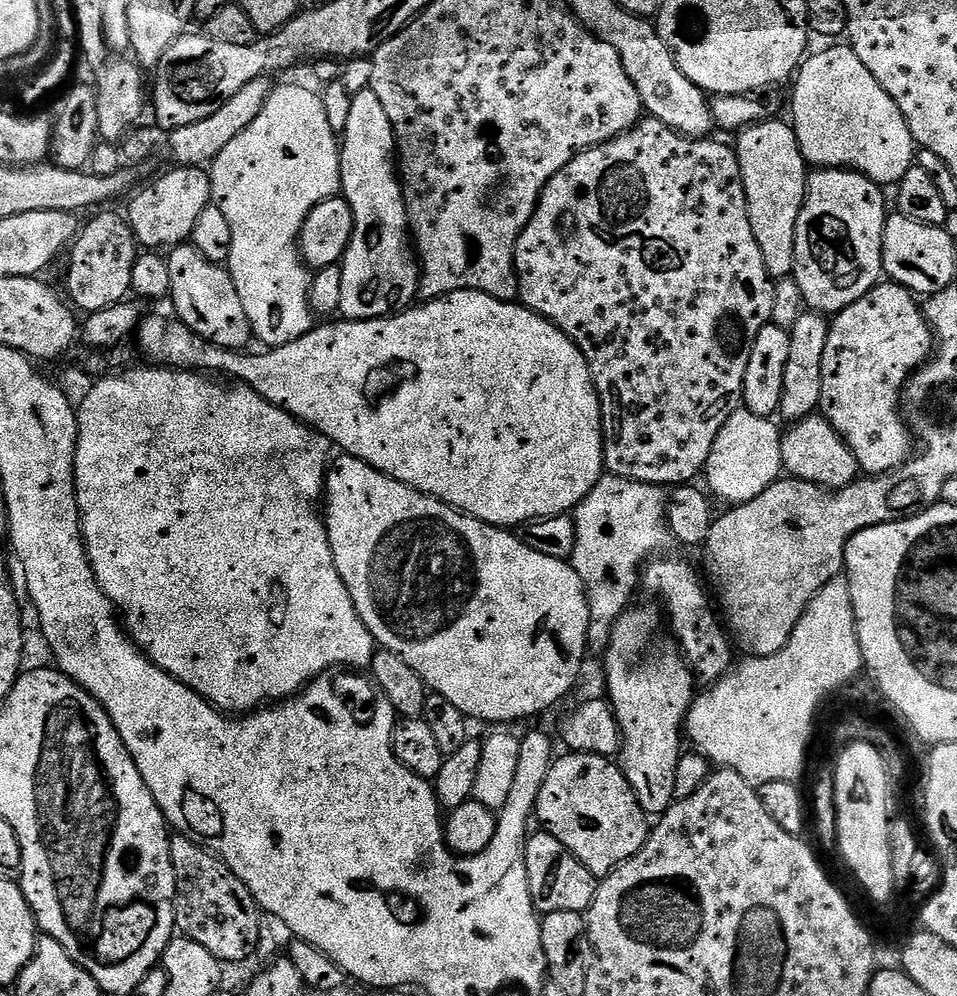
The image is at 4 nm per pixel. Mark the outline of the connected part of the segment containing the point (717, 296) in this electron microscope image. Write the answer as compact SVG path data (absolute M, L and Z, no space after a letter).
M641 119L639 124L629 128L621 136L615 136L612 140L599 144L597 148L588 148L584 152L578 153L568 165L562 170L558 170L558 174L554 174L554 178L550 178L550 182L544 187L544 192L540 195L540 202L536 207L536 213L532 215L526 230L522 230L522 234L516 243L516 281L520 287L519 303L530 309L534 314L546 318L554 326L558 326L558 330L562 330L562 334L570 337L578 346L578 350L582 350L582 354L590 366L590 374L600 403L602 434L604 435L604 467L611 475L621 476L623 480L661 486L669 486L668 484L672 484L671 486L688 486L695 481L692 479L696 475L699 477L703 473L710 458L710 450L714 446L714 438L718 438L718 430L722 430L722 426L726 426L730 414L734 414L743 405L744 379L746 378L746 366L750 366L750 350L754 346L758 334L773 319L772 311L776 308L776 292L772 289L774 281L768 275L766 262L762 262L762 250L758 250L758 242L754 242L754 230L750 230L748 203L746 202L742 170L736 157L736 149L729 145L727 148L726 145L719 144L718 141L712 139L683 136L670 126L666 126L661 120Z

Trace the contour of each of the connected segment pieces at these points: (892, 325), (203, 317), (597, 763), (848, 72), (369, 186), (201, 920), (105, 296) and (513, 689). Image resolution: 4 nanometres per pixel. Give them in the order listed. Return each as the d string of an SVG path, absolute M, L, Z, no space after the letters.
M881 282L858 298L858 302L835 313L826 338L826 354L822 354L822 398L819 411L844 440L861 473L879 478L903 468L909 459L914 440L902 415L900 397L913 372L923 368L933 352L932 327L928 325L917 297L901 284Z
M185 242L169 251L166 256L170 270L170 301L175 319L188 327L194 334L206 338L219 348L228 352L239 352L254 337L250 318L246 318L246 310L242 306L242 298L238 298L238 290L234 290L232 276L227 267L214 264L202 258L191 243Z
M581 752L553 759L546 782L542 782L542 794L538 794L535 819L541 820L543 831L558 838L597 878L633 860L650 835L649 817L645 816L619 763L606 756Z
M842 44L842 46L834 46L822 50L814 56L809 55L804 63L797 69L797 74L792 86L794 86L794 90L792 92L792 117L790 117L790 122L795 130L795 136L798 138L799 149L802 150L803 158L811 167L817 169L847 168L862 173L875 184L881 186L892 184L891 186L894 186L897 185L901 178L914 166L916 143L910 134L905 118L902 117L902 112L898 109L897 103L886 93L886 90L882 90L882 86L878 85L878 80L870 74L870 70L866 69L866 66L859 61L858 54L854 53L851 45Z
M371 88L355 93L350 102L350 119L346 122L346 130L342 134L342 143L340 144L340 192L344 201L350 206L350 210L354 214L354 222L356 223L350 246L346 250L342 263L339 265L342 270L342 302L340 303L339 315L345 321L382 320L393 314L399 314L413 307L414 301L417 299L420 291L420 266L408 230L408 215L406 214L406 206L404 205L404 190L400 187L397 160L396 135L390 126L390 117L387 116L386 109L382 107L378 94L374 94Z
M176 834L171 837L171 841L172 865L176 871L176 932L183 939L193 940L198 946L204 946L210 954L214 954L216 960L225 965L252 960L262 933L262 912L248 887L220 859L207 852L205 848L197 846L193 840Z
M112 210L101 211L96 214L101 216L94 217L85 228L83 225L79 229L67 253L68 273L64 276L64 288L69 296L67 299L77 309L80 307L84 314L125 303L132 290L134 264L138 255L136 236L123 215L115 216L108 211Z
M340 454L337 457L337 460L335 457L331 461L326 477L326 523L328 525L328 537L330 538L330 550L334 554L334 566L338 566L338 574L342 578L342 582L346 582L346 590L350 594L350 598L354 602L354 606L358 610L366 630L370 630L372 639L376 641L377 645L383 651L393 652L398 659L406 662L406 666L410 666L410 670L414 670L420 675L425 688L431 690L437 696L446 698L446 702L454 702L454 706L458 706L458 710L462 710L462 714L472 722L485 720L488 724L496 724L492 726L508 726L511 720L528 720L531 716L536 716L539 712L544 712L547 708L554 707L567 692L569 695L575 689L580 679L581 671L585 667L584 656L586 657L588 652L588 631L590 630L590 606L586 598L586 590L582 586L582 578L578 578L578 574L572 568L571 563L558 558L546 558L546 554L538 554L538 550L530 550L530 546L526 546L519 535L503 528L496 528L493 524L483 524L480 520L475 520L473 516L465 516L463 512L458 512L456 509L448 507L442 501L435 500L432 496L426 496L422 492L417 492L415 488L408 488L402 482L398 482L378 470L374 470L366 462L362 462L358 458L347 454Z

